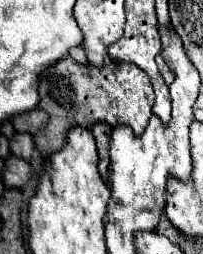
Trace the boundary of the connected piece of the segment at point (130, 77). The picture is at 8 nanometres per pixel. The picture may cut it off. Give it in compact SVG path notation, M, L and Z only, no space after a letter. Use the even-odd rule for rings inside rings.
M64 58L42 74L40 96L40 108L50 114L50 122L46 124L46 128L34 136L36 148L44 158L50 158L54 152L62 150L70 128L90 130L96 122L106 122L112 128L126 124L134 130L134 134L140 136L148 126L154 104L152 82L148 74L138 66L128 62L108 62L102 68L94 68L80 66L72 58Z

